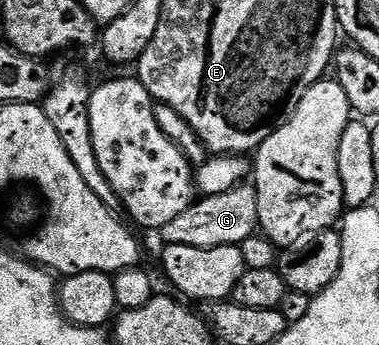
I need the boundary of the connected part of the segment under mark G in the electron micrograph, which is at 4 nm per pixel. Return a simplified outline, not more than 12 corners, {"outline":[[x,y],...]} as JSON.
{"outline":[[251,184],[201,196],[158,230],[164,245],[241,245],[257,232]]}

